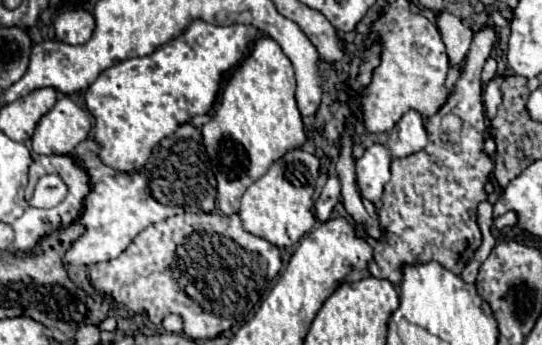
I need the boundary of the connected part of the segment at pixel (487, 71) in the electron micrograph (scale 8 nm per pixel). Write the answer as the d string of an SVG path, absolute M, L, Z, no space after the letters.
M489 57L482 69L481 81L487 84L497 74L497 61L493 57Z

